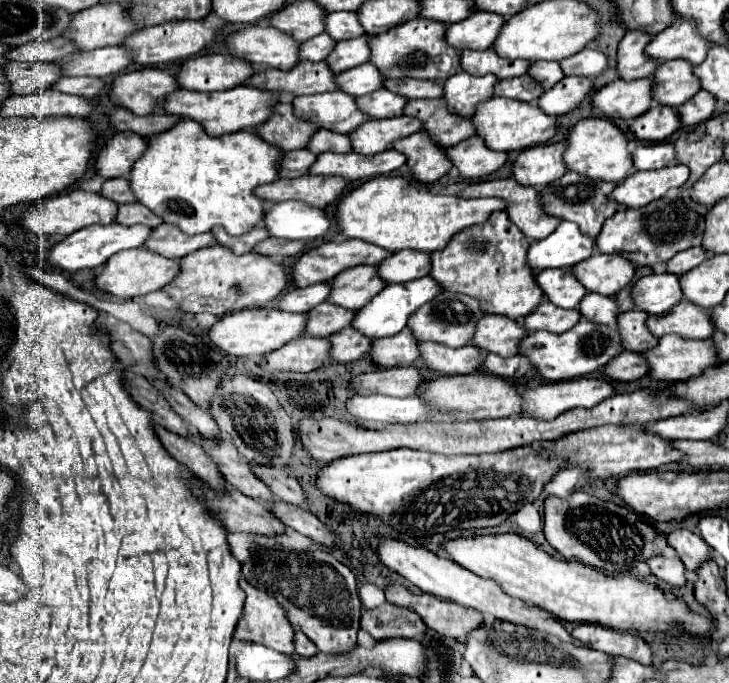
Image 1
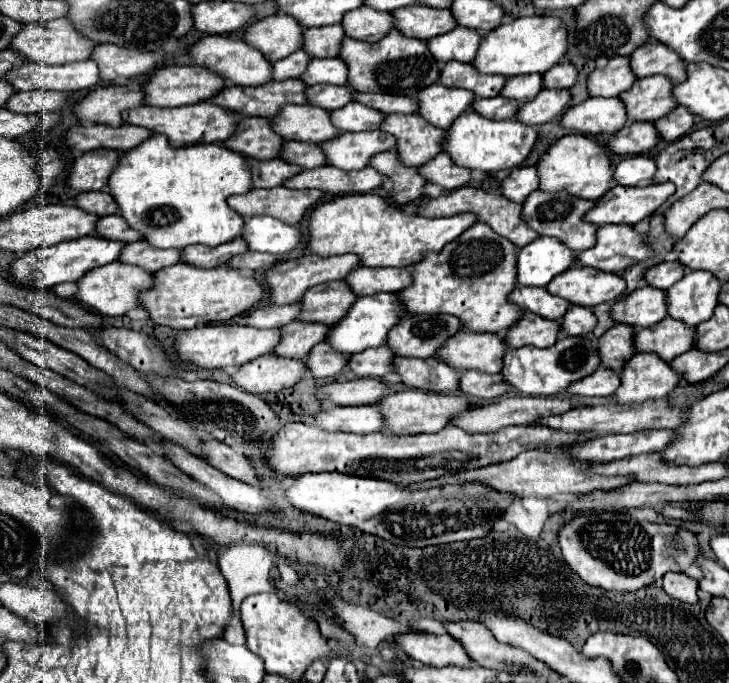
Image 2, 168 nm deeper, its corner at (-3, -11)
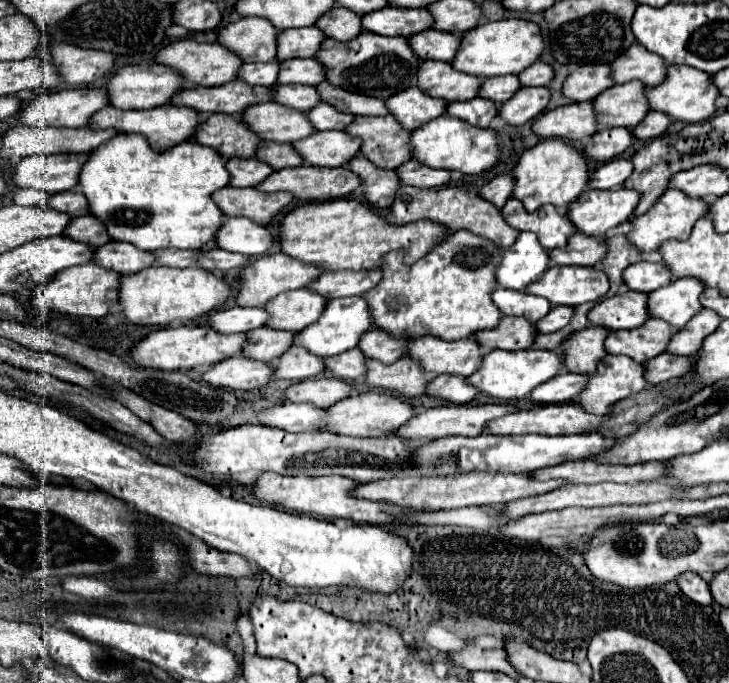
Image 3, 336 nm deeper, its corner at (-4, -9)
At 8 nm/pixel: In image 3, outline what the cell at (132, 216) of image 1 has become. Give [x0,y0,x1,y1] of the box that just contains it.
[64,214,112,246]

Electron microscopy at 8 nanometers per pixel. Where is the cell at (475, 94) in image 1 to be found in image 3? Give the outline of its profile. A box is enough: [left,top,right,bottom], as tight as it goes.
[386,86,448,130]

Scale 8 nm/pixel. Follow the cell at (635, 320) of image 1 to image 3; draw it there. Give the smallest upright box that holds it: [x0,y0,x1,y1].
[564,326,608,374]

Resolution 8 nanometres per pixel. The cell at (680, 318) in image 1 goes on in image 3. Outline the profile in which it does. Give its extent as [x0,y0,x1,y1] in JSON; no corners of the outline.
[606,318,674,362]

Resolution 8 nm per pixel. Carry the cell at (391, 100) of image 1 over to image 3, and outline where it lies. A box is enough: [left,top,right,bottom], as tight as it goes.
[308,102,356,130]

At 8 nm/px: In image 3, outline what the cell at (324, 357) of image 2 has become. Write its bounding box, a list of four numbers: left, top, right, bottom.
[276,346,326,380]

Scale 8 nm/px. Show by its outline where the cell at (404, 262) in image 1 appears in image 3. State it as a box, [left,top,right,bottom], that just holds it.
[308,270,382,298]

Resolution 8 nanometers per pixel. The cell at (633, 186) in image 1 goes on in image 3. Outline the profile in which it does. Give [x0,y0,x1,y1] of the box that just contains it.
[568,188,642,238]

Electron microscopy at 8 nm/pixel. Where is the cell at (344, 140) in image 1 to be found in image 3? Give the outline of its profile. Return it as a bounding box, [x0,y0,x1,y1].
[256,142,304,170]

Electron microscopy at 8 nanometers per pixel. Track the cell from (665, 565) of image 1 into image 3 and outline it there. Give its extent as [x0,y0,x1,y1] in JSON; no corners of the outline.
[678,572,712,604]

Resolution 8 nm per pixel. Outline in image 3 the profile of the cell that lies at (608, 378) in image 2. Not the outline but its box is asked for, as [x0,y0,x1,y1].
[530,372,590,404]

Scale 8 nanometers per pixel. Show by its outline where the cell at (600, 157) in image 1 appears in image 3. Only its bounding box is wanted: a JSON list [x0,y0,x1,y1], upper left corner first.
[514,138,590,212]

